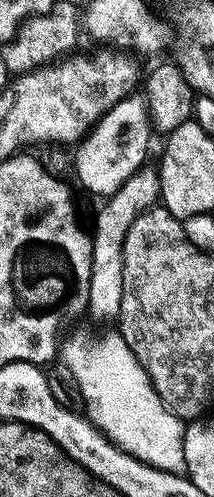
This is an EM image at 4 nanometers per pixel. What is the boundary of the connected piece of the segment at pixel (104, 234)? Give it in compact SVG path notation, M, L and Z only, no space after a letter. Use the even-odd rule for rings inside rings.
M144 165L116 193L105 200L106 203L98 211L92 226L92 277L90 278L90 306L102 319L113 320L120 309L120 293L124 289L124 237L128 237L128 229L132 229L132 221L143 215L148 208L159 202L161 193L159 168Z

